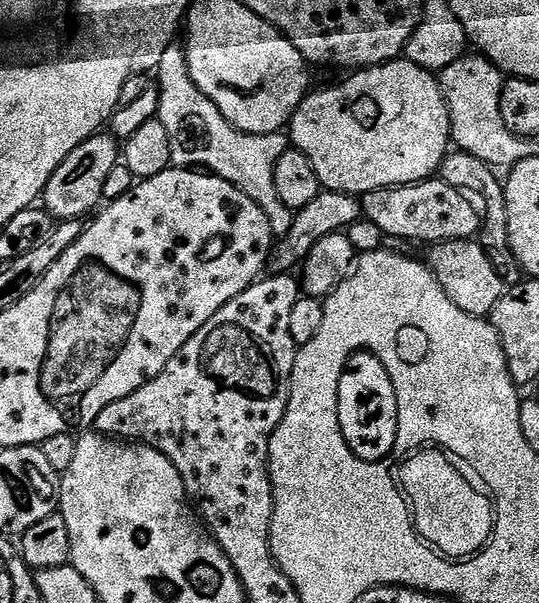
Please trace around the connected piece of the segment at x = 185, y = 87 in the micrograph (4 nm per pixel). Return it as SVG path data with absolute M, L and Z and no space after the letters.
M172 45L161 53L157 68L159 75L159 114L161 125L169 133L169 149L174 166L184 169L206 169L219 175L248 197L269 217L272 236L279 237L295 221L296 212L281 197L277 197L275 166L281 156L289 150L289 139L283 131L268 135L250 135L236 129L225 121L221 109L197 89L189 73L187 52L182 46Z

